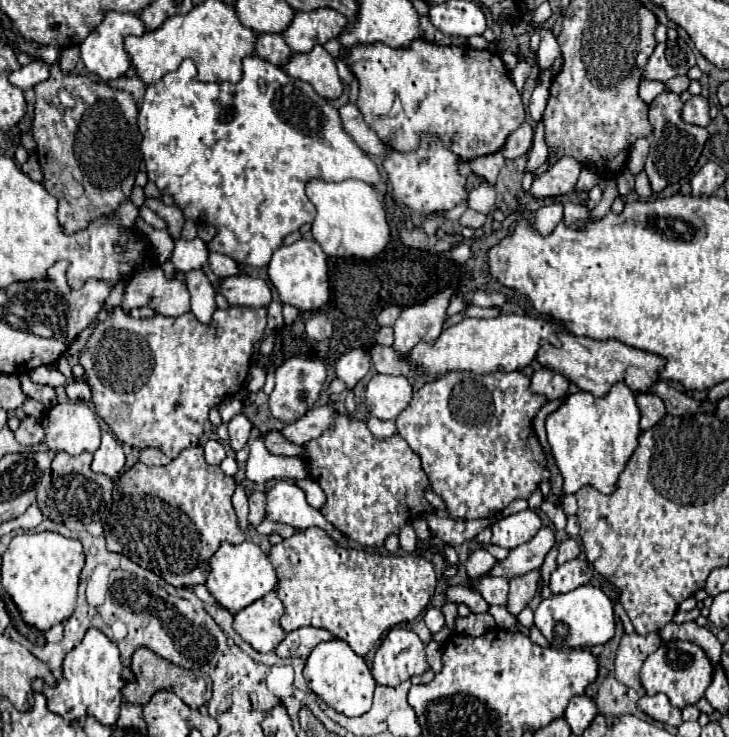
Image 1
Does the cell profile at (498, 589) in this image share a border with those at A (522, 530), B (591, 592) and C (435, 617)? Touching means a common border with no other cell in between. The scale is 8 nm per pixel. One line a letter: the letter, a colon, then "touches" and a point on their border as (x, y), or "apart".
A: apart
B: apart
C: apart

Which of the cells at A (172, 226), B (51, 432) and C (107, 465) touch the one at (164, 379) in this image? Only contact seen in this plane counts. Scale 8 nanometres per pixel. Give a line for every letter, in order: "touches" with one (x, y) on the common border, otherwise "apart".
A: apart
B: touches (94, 409)
C: touches (117, 439)

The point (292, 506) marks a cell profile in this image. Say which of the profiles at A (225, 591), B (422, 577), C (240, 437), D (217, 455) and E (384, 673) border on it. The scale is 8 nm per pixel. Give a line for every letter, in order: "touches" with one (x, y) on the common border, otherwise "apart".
A: apart
B: touches (317, 527)
C: apart
D: apart
E: apart

